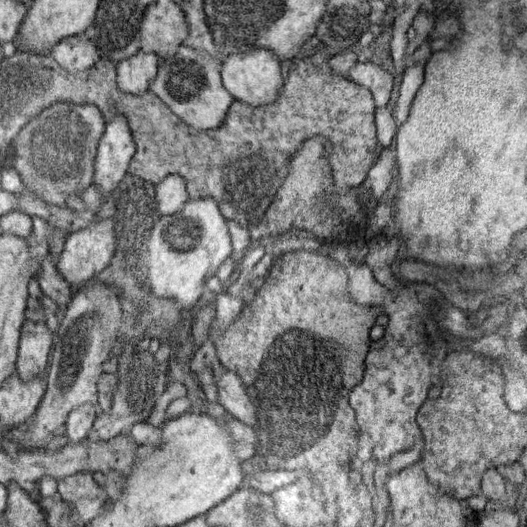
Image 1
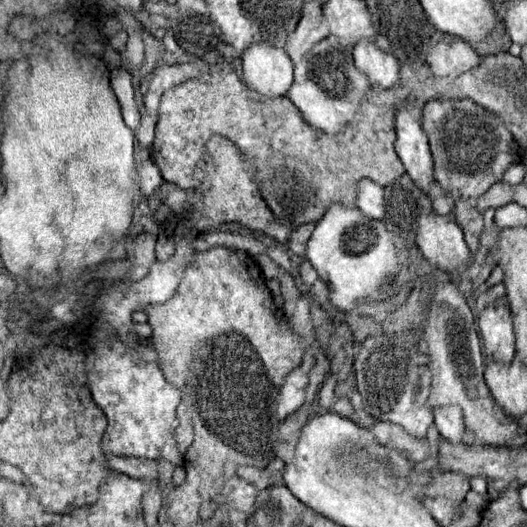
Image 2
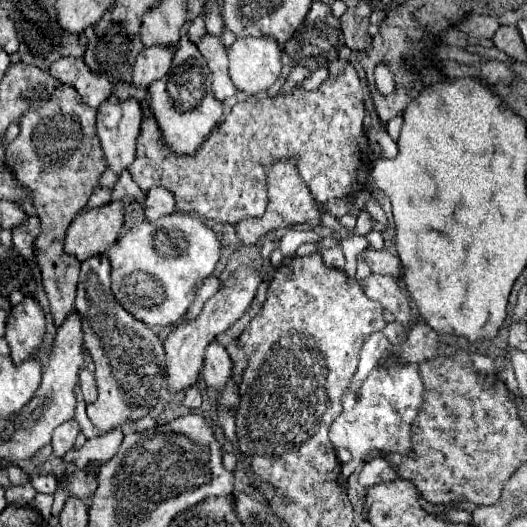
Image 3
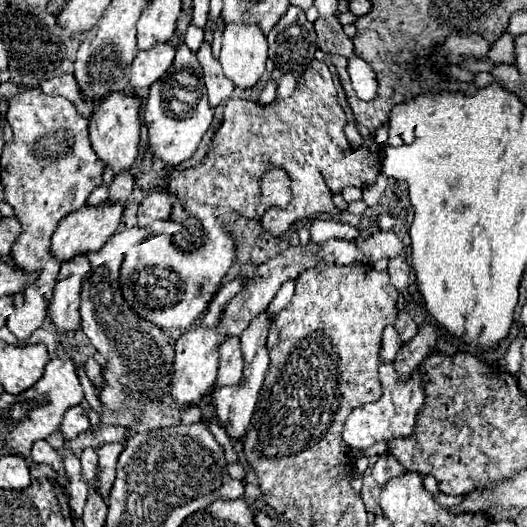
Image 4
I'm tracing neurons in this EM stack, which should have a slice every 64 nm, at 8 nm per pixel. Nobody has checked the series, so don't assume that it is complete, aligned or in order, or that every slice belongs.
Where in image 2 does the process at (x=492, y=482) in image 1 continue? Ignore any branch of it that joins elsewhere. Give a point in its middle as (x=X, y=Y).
(x=32, y=508)

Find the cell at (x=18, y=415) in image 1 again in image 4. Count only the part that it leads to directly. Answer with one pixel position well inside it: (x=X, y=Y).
(x=16, y=368)

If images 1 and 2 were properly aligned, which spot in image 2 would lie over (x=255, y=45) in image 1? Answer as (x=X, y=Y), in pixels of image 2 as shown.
(x=261, y=42)

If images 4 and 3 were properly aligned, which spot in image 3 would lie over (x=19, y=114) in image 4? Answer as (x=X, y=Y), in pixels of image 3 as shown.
(x=25, y=102)

